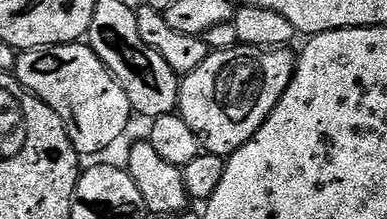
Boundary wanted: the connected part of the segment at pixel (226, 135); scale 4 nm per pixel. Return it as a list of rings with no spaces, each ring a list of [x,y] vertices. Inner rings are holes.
[[[232,46],[229,50],[214,50],[195,68],[195,72],[180,79],[181,95],[177,110],[201,141],[204,153],[228,159],[271,116],[275,104],[287,92],[297,66],[297,54],[289,48],[261,50],[257,46]]]

